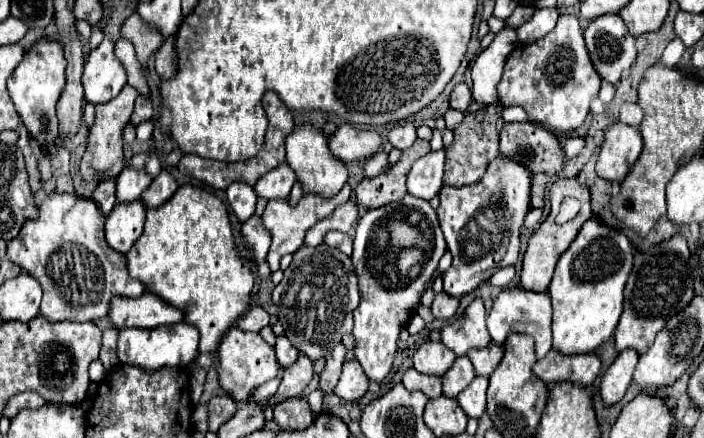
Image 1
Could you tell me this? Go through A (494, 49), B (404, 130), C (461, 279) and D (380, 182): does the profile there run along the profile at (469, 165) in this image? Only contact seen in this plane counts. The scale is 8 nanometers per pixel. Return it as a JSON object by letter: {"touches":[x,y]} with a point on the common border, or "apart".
{"A":{"touches":[489,104]},"B":"apart","C":{"touches":[476,181]},"D":"apart"}

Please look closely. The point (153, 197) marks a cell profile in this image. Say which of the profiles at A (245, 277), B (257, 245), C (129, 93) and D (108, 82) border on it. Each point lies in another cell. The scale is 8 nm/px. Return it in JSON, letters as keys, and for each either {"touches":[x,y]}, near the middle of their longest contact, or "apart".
{"A":{"touches":[161,204]},"B":"apart","C":"apart","D":"apart"}

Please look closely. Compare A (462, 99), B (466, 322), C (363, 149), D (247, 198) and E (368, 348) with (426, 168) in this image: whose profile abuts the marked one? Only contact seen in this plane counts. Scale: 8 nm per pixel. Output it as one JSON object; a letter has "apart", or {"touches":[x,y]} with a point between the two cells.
{"A":"apart","B":"apart","C":"apart","D":"apart","E":{"touches":[417,197]}}

